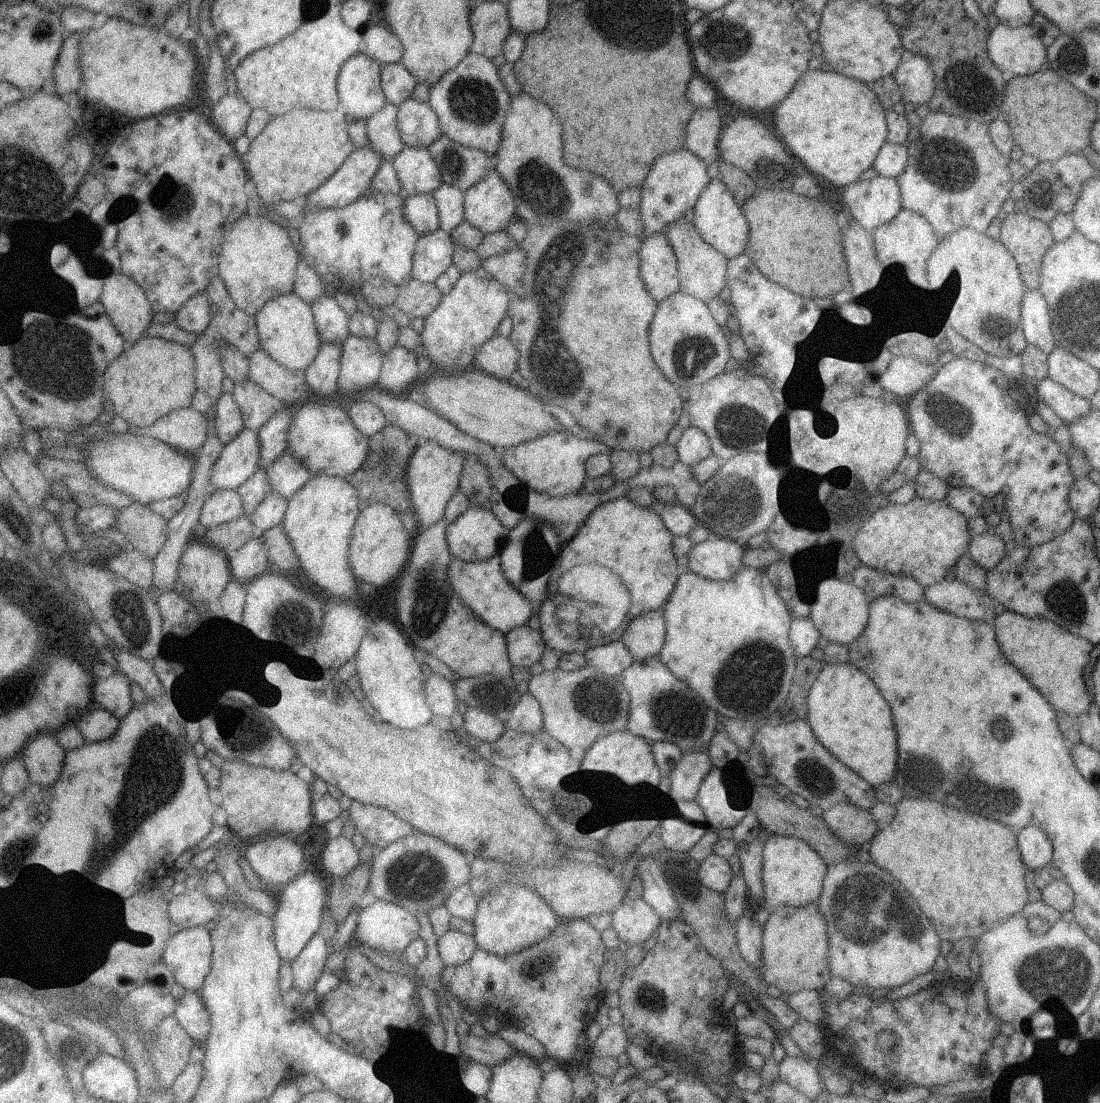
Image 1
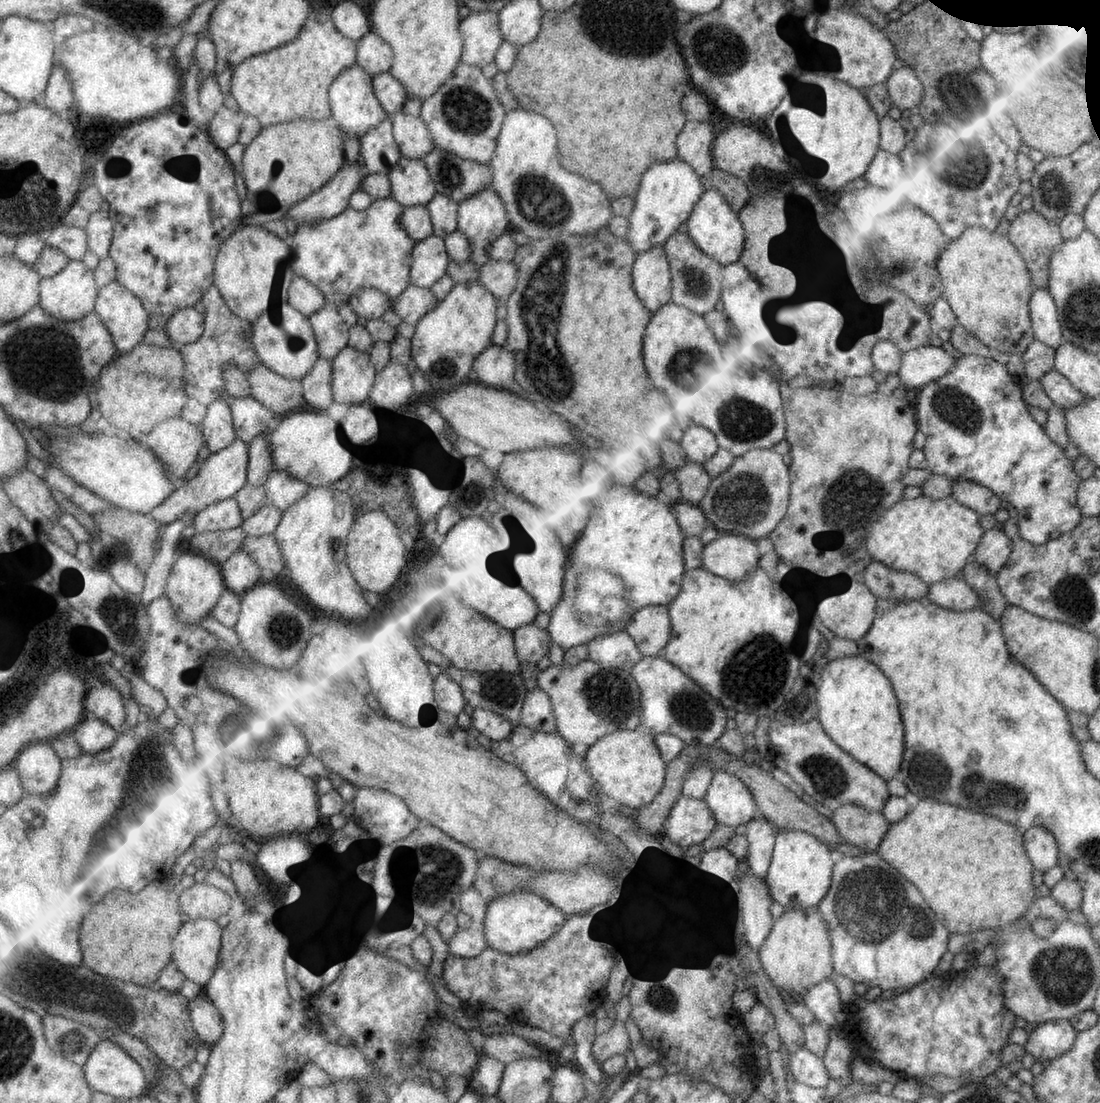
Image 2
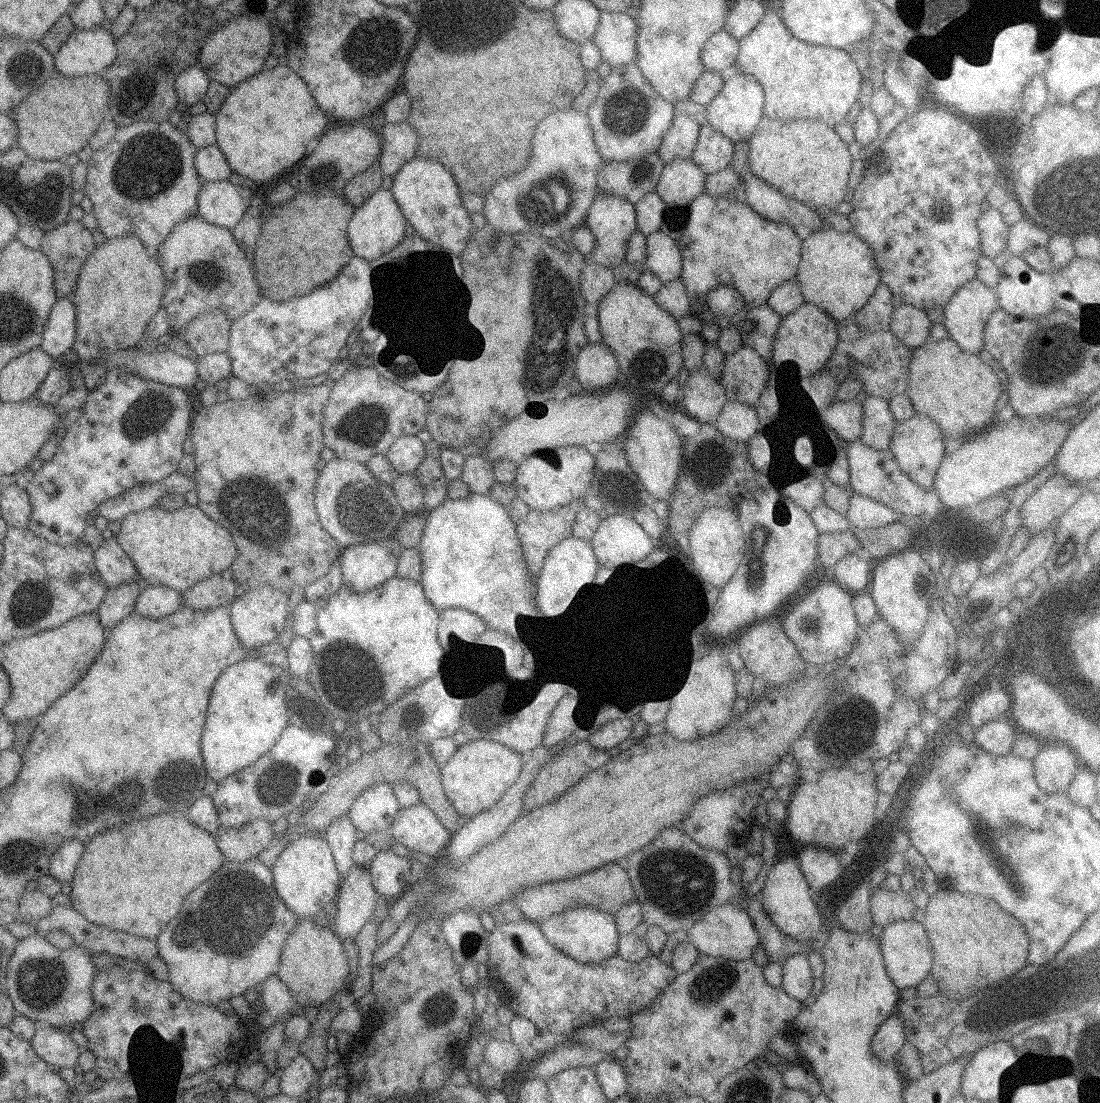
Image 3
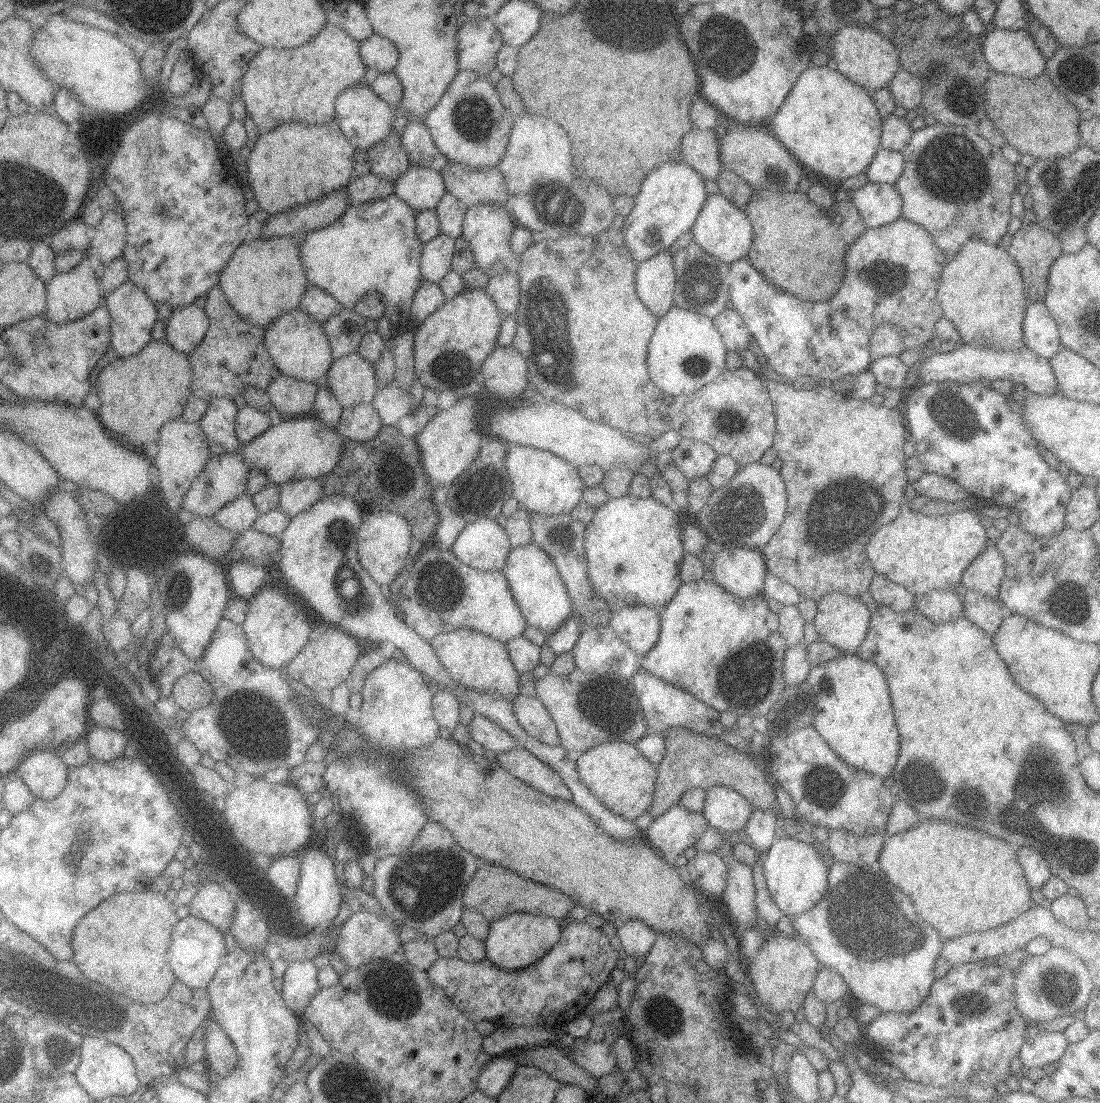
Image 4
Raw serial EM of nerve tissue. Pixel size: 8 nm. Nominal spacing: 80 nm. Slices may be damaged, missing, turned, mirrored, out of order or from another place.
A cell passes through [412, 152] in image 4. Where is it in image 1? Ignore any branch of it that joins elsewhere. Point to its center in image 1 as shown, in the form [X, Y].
[415, 121]

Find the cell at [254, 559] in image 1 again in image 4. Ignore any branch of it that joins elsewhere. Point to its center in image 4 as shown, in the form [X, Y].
[247, 580]

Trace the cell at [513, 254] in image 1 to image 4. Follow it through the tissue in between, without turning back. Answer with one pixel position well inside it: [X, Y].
[504, 289]

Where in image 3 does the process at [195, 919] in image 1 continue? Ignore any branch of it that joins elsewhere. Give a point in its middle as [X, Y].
[885, 906]

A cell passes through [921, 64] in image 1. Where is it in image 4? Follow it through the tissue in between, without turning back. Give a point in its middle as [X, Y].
[906, 89]

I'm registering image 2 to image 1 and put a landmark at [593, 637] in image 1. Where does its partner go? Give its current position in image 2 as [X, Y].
[600, 631]

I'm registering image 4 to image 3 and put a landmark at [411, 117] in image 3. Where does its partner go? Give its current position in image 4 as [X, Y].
[688, 117]

